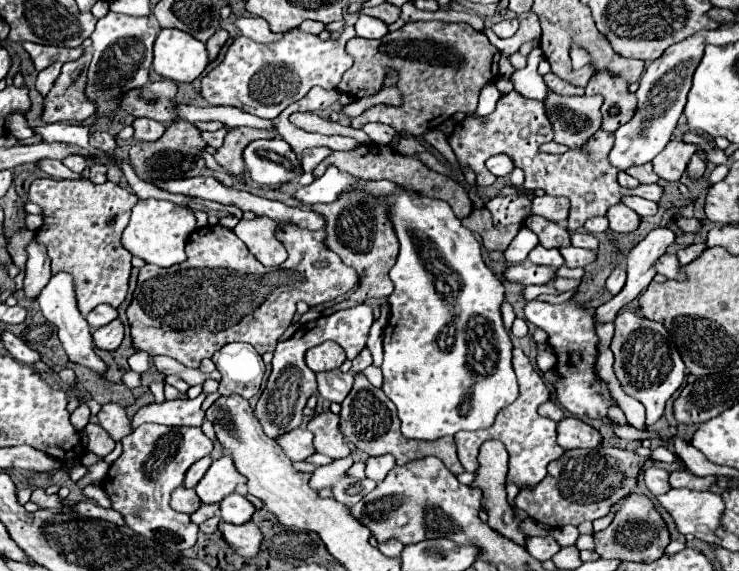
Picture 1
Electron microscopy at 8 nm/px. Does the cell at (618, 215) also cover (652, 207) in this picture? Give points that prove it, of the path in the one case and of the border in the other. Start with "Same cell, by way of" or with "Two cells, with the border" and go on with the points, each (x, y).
Two cells, with the border (621, 202), (625, 204), (625, 206), (631, 208), (631, 210), (634, 210), (642, 218)

